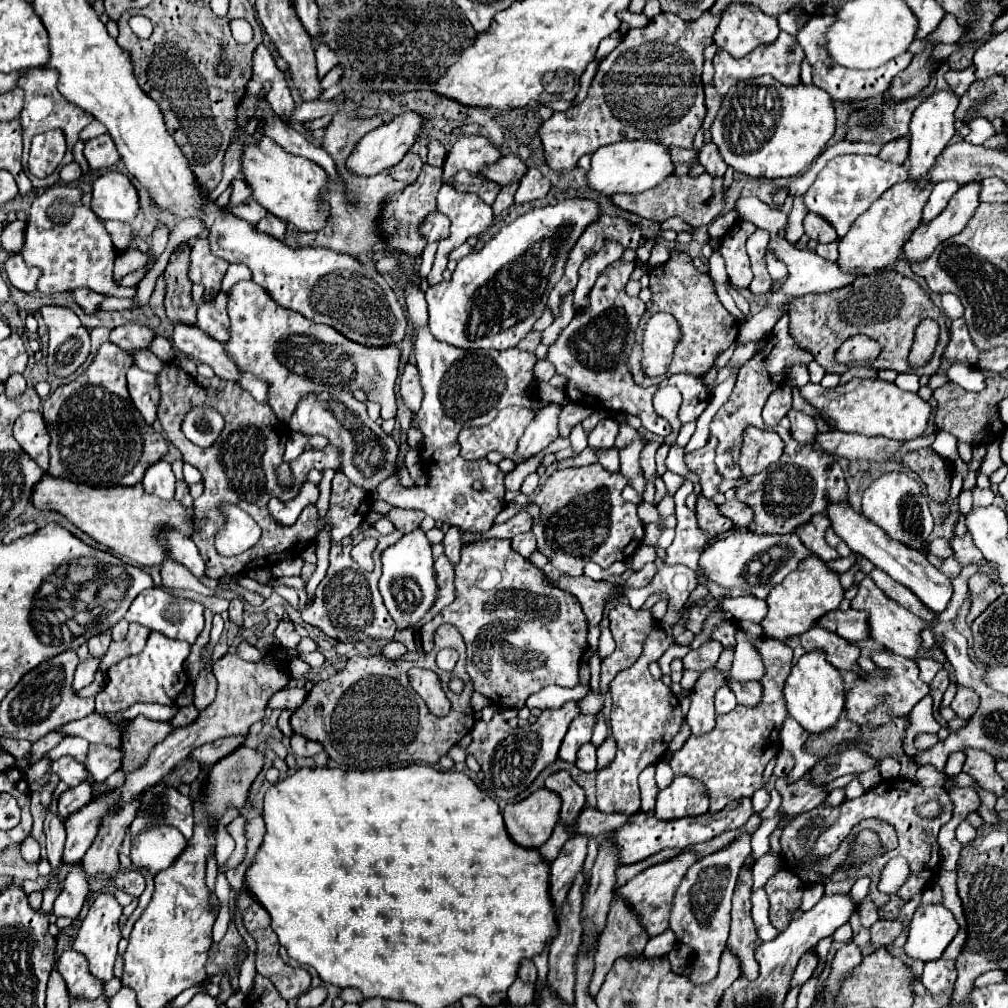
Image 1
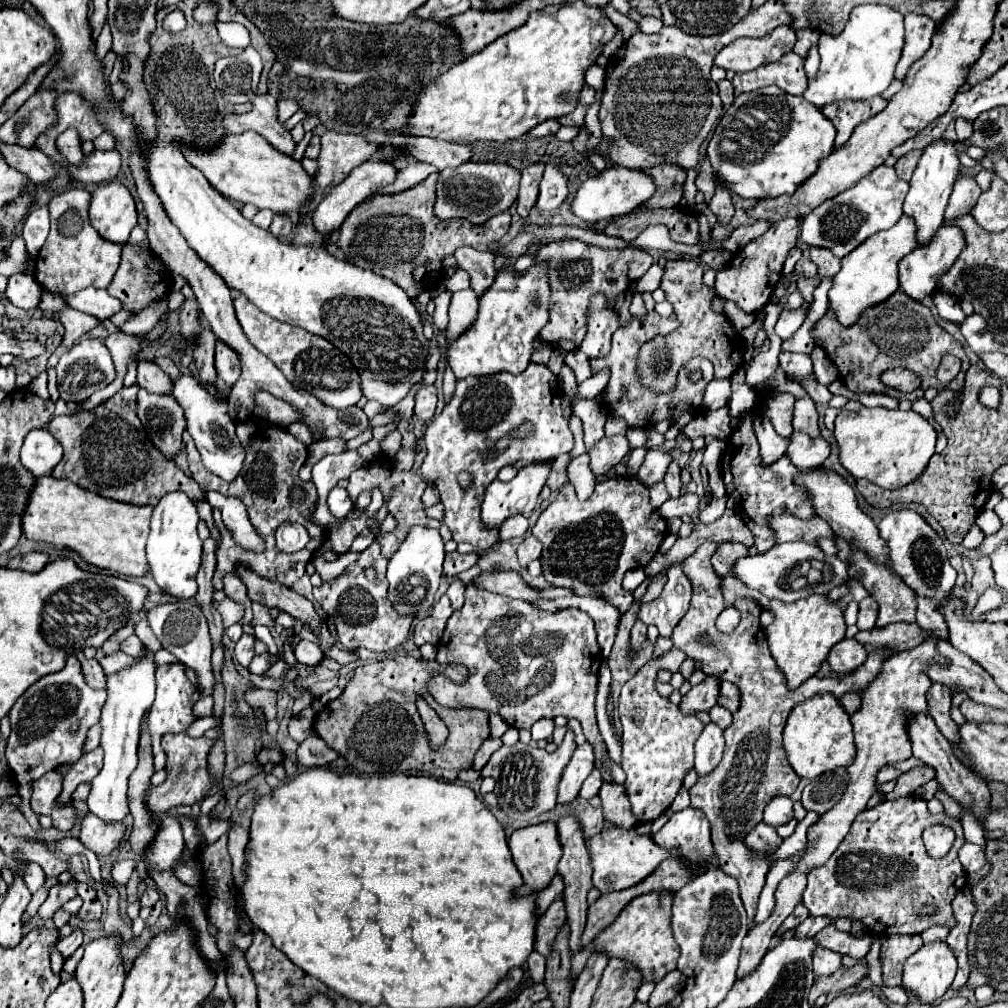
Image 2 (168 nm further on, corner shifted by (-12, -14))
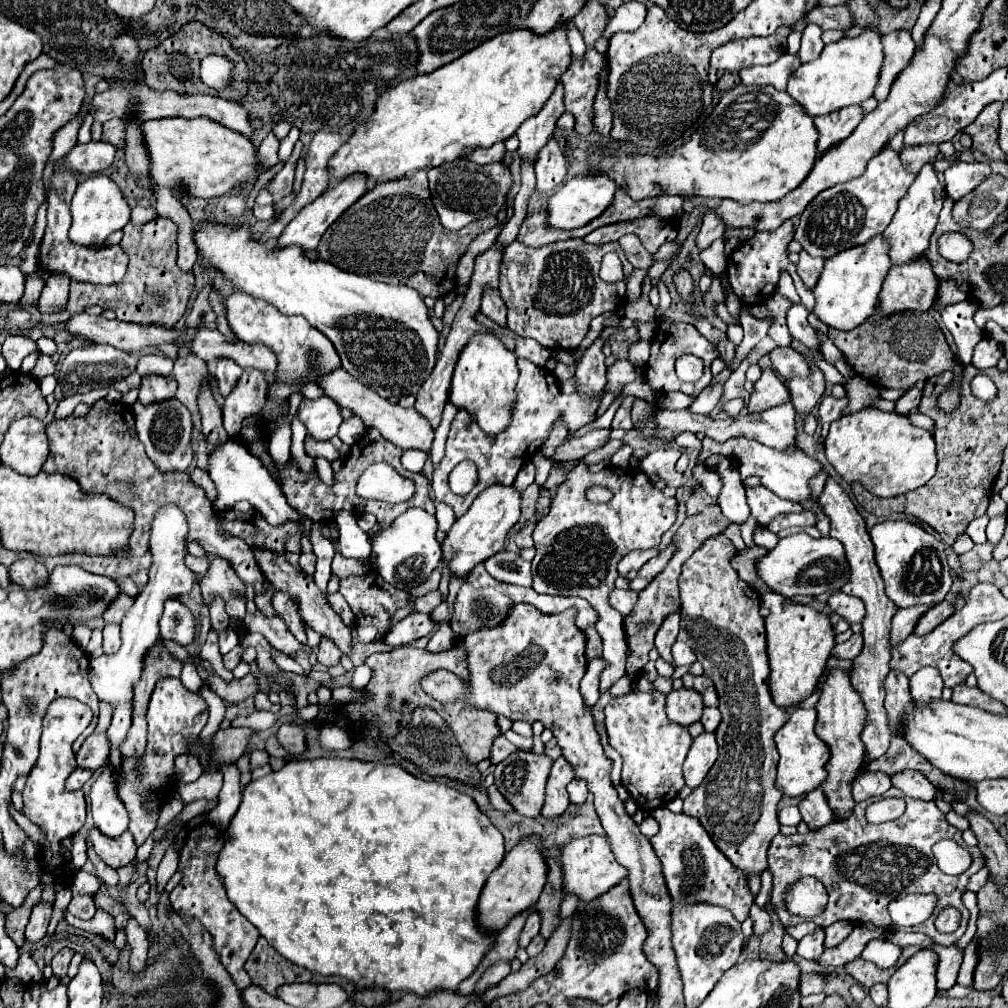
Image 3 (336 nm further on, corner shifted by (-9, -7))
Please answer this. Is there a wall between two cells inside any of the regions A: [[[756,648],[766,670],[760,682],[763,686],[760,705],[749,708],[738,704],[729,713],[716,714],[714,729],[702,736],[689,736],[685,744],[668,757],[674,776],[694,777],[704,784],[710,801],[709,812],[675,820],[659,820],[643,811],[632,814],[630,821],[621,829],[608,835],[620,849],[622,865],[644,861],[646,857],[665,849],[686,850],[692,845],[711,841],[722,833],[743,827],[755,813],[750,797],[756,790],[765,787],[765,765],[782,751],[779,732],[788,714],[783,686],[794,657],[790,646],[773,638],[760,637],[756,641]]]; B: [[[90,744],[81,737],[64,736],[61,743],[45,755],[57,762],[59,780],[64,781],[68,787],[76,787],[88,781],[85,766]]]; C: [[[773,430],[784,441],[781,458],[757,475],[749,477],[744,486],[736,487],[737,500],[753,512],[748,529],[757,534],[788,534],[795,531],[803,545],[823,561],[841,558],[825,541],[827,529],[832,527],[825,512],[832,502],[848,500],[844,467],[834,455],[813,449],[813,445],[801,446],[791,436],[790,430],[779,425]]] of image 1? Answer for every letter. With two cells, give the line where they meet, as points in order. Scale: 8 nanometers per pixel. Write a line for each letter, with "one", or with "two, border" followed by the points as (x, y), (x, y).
A: two, border (749, 797), (743, 796), (740, 799), (733, 799), (723, 808), (709, 812)
B: two, border (55, 760), (63, 755), (69, 755), (84, 766)
C: two, border (824, 513), (811, 516), (794, 530)

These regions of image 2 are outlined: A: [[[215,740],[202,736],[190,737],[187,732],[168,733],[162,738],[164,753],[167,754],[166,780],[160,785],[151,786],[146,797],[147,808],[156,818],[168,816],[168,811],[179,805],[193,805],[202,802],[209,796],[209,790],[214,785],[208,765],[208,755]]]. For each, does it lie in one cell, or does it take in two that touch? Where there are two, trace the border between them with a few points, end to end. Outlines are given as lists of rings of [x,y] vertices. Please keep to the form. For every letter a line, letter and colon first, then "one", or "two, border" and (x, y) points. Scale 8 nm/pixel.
A: one

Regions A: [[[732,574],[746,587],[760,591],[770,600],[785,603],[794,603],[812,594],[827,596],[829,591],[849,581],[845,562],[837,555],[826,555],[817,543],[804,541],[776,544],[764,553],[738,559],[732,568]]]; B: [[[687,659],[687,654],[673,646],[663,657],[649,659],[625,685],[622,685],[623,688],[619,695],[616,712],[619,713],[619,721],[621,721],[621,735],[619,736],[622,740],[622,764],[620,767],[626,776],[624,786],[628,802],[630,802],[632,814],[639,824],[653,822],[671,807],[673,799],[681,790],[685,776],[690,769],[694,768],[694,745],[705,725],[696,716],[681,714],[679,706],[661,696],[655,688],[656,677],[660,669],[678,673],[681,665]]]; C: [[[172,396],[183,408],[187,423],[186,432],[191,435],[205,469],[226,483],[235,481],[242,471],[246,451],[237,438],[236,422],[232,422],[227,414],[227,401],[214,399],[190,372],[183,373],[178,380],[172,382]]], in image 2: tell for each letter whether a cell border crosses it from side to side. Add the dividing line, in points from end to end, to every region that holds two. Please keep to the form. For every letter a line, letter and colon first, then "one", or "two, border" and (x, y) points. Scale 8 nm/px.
A: one
B: one
C: one

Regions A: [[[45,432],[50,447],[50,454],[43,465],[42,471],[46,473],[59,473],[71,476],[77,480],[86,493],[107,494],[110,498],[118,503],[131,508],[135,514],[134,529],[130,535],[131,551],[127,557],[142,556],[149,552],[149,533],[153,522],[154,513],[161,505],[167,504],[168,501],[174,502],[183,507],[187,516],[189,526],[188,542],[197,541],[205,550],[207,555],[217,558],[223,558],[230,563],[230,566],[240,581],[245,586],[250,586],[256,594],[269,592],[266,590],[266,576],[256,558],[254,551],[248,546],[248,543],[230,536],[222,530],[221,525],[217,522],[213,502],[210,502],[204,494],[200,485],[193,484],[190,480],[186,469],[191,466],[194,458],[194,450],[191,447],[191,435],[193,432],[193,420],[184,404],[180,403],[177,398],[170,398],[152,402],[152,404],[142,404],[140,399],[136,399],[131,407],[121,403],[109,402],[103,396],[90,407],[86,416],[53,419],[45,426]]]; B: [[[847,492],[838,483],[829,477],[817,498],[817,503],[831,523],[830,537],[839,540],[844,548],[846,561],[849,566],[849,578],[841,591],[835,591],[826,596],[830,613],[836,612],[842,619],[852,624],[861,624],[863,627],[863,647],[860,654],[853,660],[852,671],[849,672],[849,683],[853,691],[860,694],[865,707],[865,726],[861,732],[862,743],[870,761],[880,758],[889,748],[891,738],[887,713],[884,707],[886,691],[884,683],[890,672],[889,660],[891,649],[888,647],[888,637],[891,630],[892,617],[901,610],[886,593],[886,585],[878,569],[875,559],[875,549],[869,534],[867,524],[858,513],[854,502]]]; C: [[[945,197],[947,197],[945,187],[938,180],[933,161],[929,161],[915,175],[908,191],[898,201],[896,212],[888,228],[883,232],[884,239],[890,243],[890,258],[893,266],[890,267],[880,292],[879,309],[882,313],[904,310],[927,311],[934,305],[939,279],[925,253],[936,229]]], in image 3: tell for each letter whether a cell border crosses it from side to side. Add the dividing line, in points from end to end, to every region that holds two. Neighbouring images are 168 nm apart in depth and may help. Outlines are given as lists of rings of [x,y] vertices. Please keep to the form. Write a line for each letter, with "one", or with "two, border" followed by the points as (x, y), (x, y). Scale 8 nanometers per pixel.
A: two, border (131, 407), (130, 411), (135, 431), (147, 457), (161, 471), (185, 471)
B: two, border (840, 591), (855, 595), (863, 603), (865, 613), (861, 624)
C: two, border (924, 255), (920, 255), (908, 262), (893, 265)

